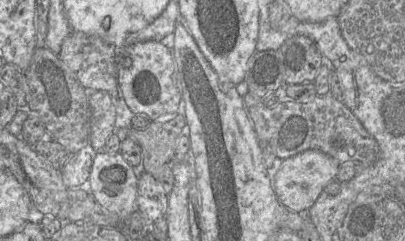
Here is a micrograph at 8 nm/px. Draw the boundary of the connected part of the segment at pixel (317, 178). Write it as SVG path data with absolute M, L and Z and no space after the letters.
M310 149L283 159L272 173L276 196L283 206L304 215L324 191L326 185L336 179L339 167L337 160L319 150Z

